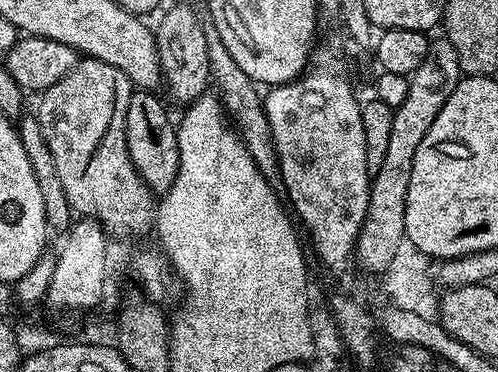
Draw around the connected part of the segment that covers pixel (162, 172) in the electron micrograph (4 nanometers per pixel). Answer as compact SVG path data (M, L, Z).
M138 89L132 90L129 109L125 109L125 141L129 157L145 185L156 196L166 195L173 185L179 168L179 146L177 145L176 124L171 123L167 107L155 96Z

